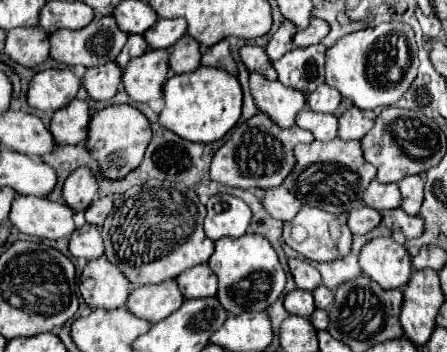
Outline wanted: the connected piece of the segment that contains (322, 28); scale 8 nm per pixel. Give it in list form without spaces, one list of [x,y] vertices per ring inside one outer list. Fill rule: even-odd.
[[[312,18],[310,26],[304,28],[304,30],[298,30],[298,34],[294,36],[294,44],[300,46],[300,48],[306,48],[306,46],[312,46],[312,44],[320,44],[330,32],[330,26],[326,24],[326,20],[320,20],[320,18]]]

